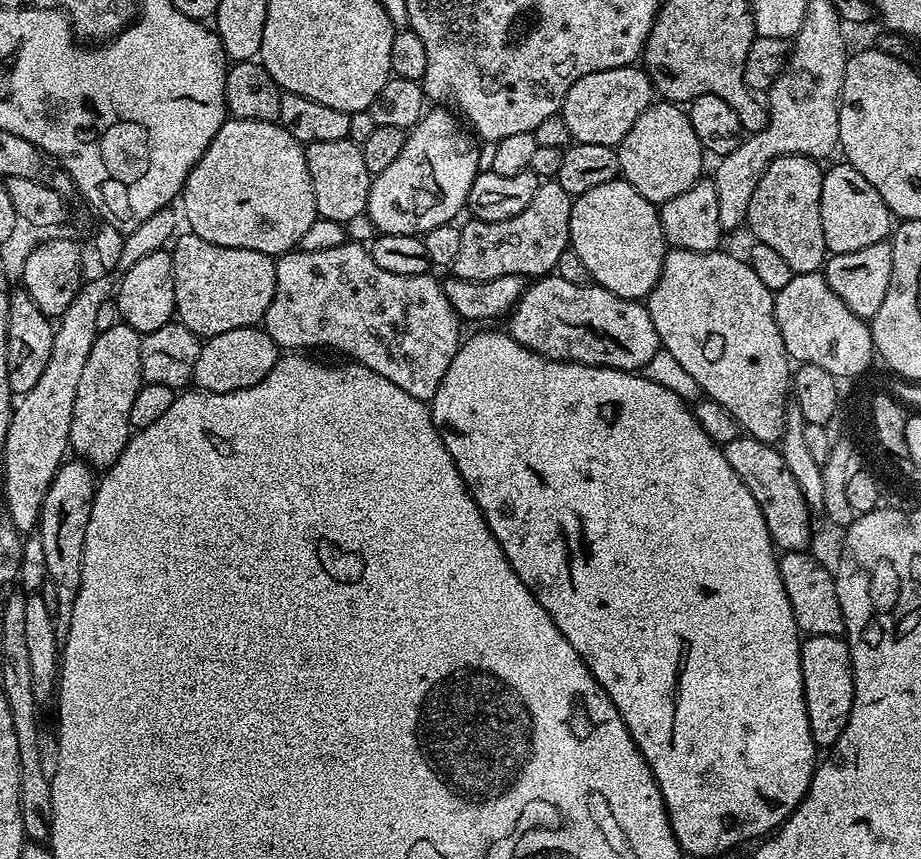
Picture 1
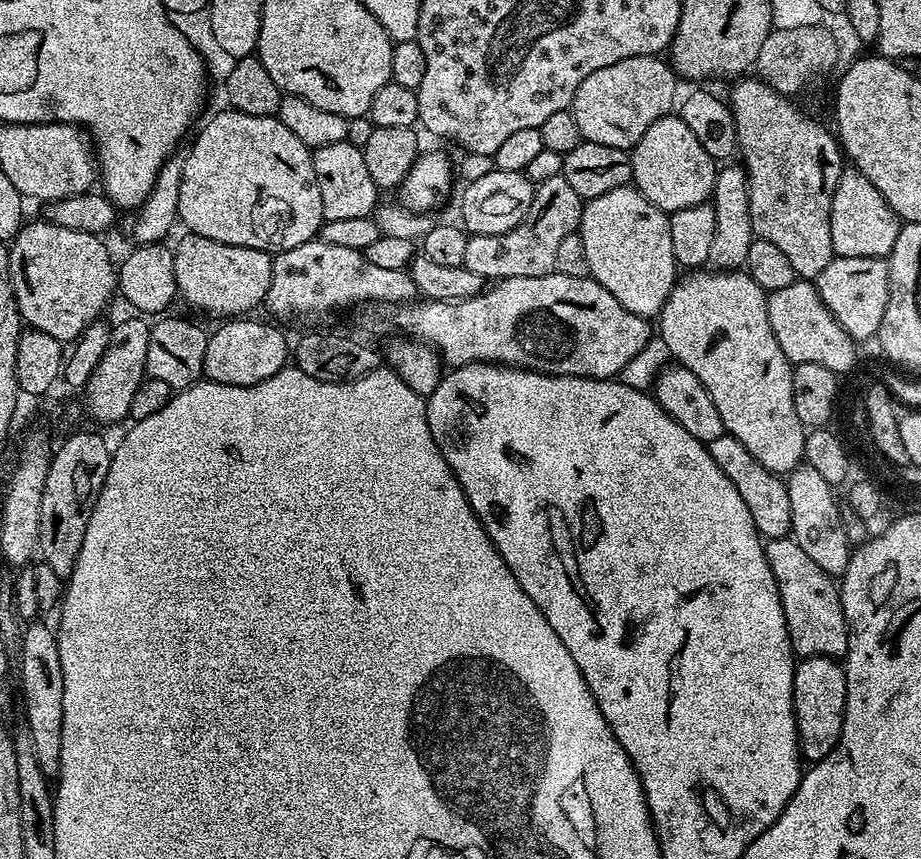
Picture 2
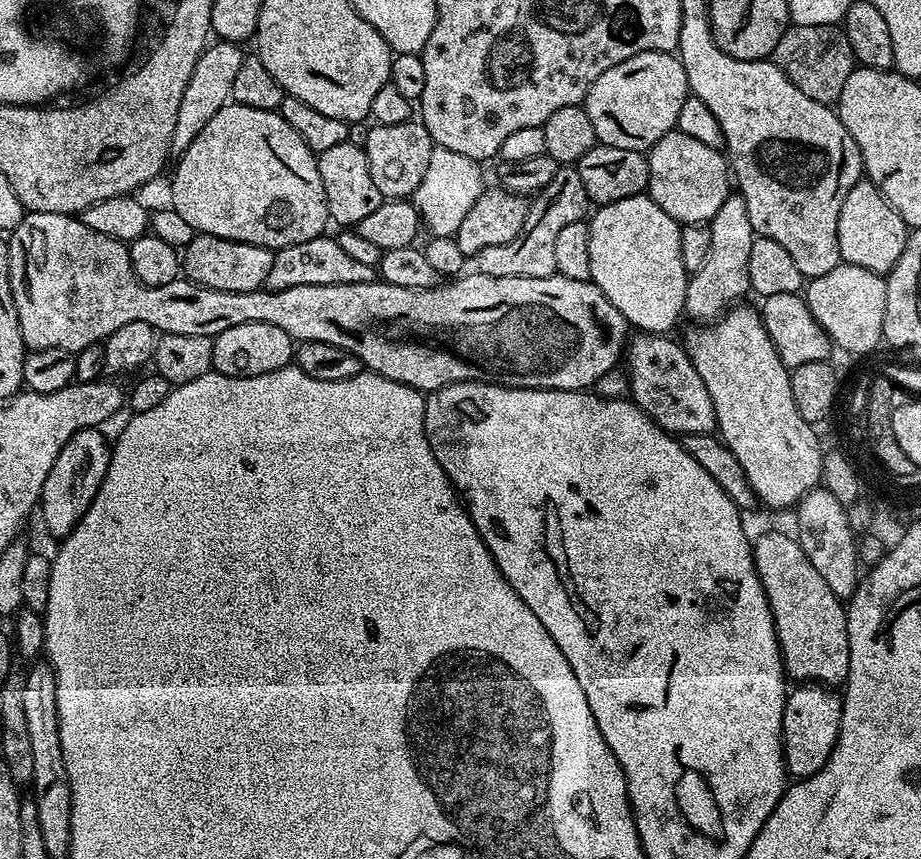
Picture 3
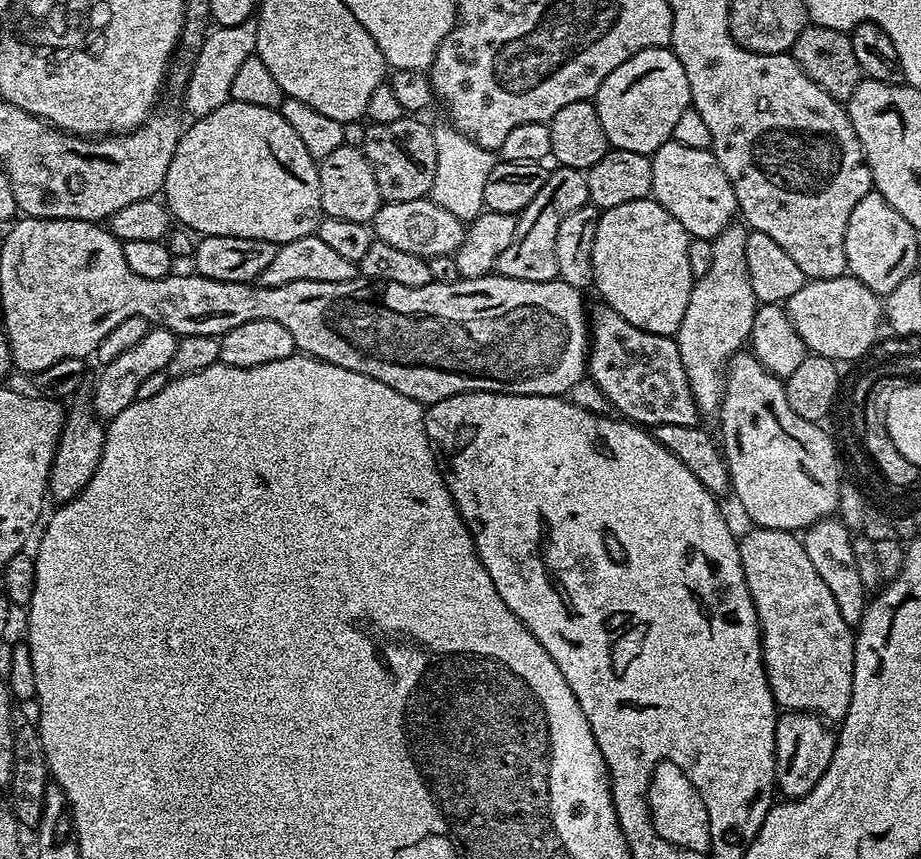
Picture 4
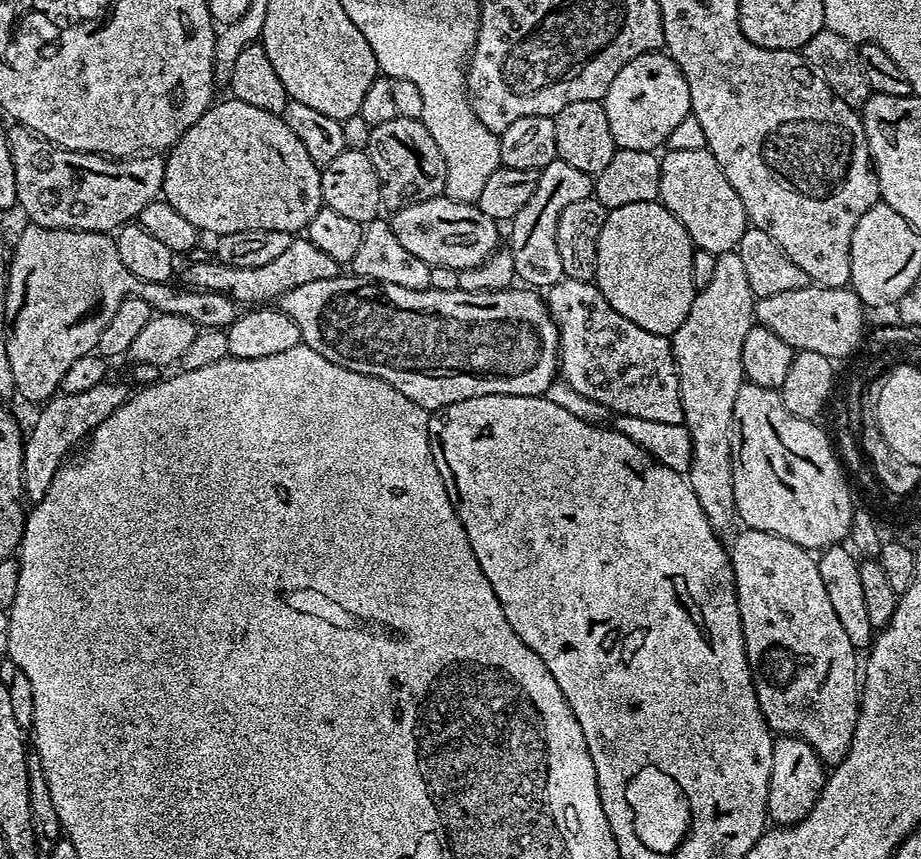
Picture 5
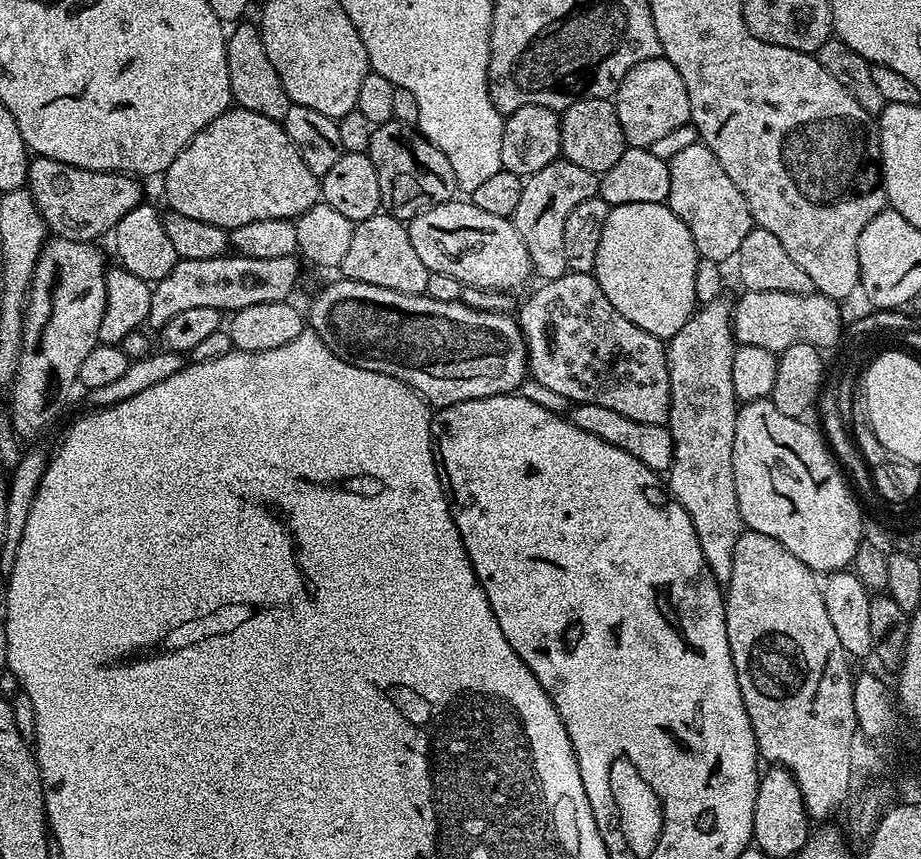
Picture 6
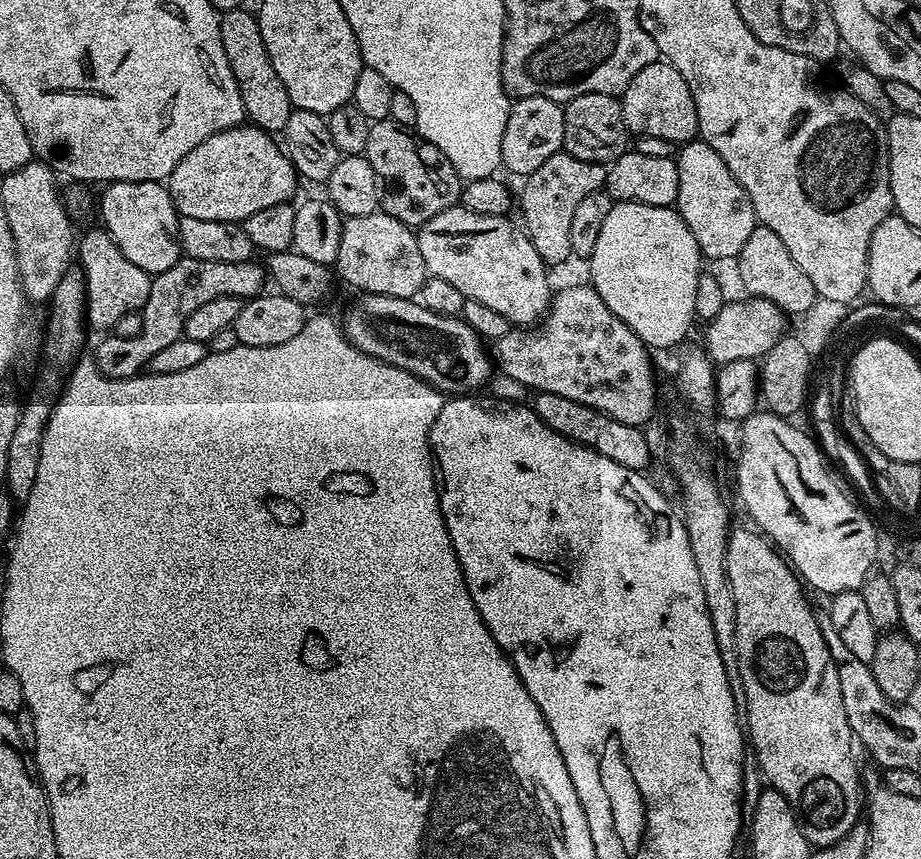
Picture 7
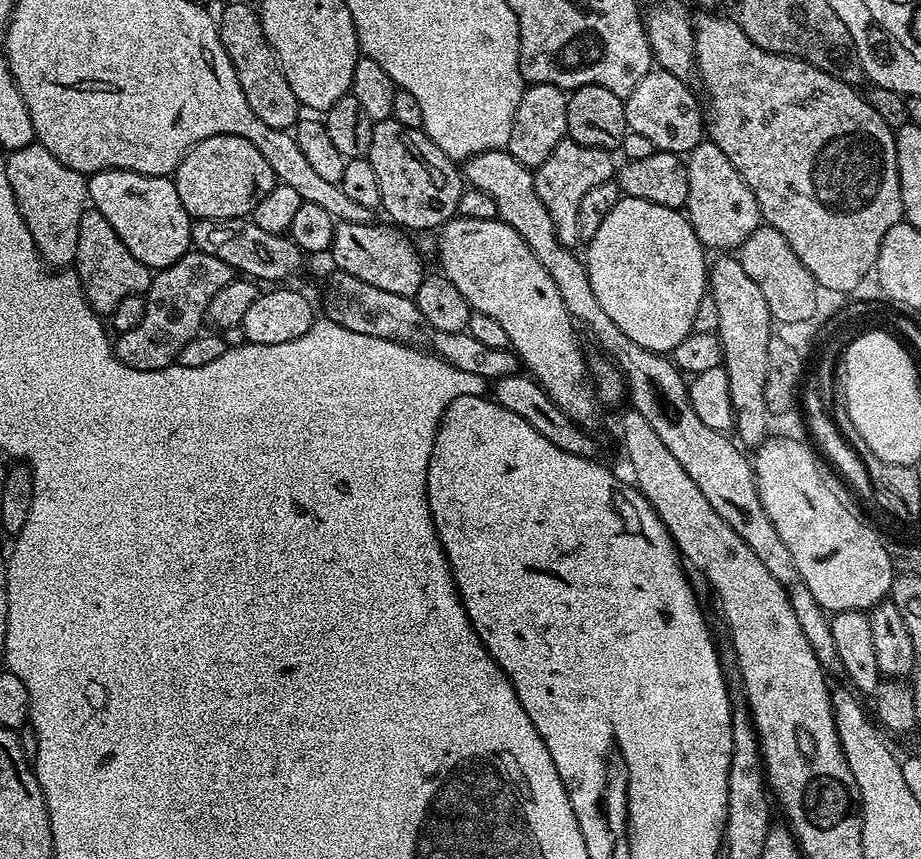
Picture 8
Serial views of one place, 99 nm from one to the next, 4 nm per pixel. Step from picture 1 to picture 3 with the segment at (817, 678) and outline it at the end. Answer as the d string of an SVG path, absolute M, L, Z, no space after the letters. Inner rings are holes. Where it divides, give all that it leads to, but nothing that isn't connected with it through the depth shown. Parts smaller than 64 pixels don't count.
M804 682L793 687L784 703L782 734L784 735L784 766L789 777L803 778L818 774L830 758L838 742L842 722L843 699L831 687L815 682Z

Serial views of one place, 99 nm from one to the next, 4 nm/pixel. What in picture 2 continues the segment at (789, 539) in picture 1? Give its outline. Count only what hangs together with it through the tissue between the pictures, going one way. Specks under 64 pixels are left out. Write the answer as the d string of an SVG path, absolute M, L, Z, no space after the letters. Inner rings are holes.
M725 434L714 438L714 442L707 445L710 458L718 462L718 470L722 470L722 474L726 474L730 482L734 482L734 490L742 494L742 502L746 502L746 510L750 510L750 518L754 518L754 526L760 531L761 537L769 541L789 535L792 519L787 483L777 473L762 466L762 462L758 462L754 454L750 454L750 450L746 450L746 446L738 442L738 438Z

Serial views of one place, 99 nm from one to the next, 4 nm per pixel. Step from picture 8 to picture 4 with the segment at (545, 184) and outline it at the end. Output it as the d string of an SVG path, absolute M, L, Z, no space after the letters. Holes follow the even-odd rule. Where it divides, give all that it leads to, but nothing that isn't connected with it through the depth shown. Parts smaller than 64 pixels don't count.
M553 167L546 178L546 186L534 194L534 202L519 213L514 230L514 242L506 246L495 266L495 271L506 278L518 278L522 282L546 282L558 277L558 258L554 254L554 238L558 238L558 226L566 214L589 203L588 177L579 168Z

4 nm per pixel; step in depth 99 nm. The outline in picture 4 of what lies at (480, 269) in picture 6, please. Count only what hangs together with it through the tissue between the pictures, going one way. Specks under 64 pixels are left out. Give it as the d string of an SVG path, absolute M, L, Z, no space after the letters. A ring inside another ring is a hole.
M431 198L414 202L381 203L370 227L375 239L386 242L386 246L394 246L394 250L406 250L406 254L425 258L451 256L463 248L466 239L465 221L450 214L450 210L442 210L442 206L438 206Z

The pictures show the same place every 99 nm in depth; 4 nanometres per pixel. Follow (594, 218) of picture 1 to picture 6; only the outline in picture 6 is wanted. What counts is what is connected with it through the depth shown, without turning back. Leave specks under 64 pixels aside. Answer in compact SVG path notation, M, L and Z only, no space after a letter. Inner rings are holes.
M667 203L618 204L609 207L606 226L602 226L594 275L618 314L650 334L670 338L686 326L698 307L694 294L697 259L686 222L668 209Z

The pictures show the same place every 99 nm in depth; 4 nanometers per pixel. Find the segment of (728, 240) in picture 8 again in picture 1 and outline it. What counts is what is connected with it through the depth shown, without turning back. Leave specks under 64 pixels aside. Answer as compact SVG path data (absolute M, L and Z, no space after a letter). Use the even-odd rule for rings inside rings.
M676 102L652 103L638 118L638 122L630 126L626 138L622 138L622 142L616 148L616 153L622 179L630 186L634 186L634 190L638 190L642 198L657 206L665 204L670 198L678 198L682 190L690 190L690 186L694 186L694 182L701 179L703 172L700 171L703 170L704 158L706 159L705 148L694 132L687 111Z

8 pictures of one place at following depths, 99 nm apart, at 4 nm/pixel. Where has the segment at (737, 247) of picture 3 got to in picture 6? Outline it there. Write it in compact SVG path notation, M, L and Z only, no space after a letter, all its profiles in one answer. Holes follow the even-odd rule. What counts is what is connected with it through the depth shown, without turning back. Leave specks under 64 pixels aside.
M719 299L699 305L686 326L682 326L682 330L671 336L666 344L670 374L670 414L666 427L674 442L674 458L672 467L666 473L666 488L671 499L678 501L682 510L686 510L694 526L694 534L698 534L702 558L706 558L706 566L710 566L714 578L722 586L730 582L730 574L734 570L734 546L738 546L738 538L745 531L744 519L738 510L738 490L734 490L732 461L734 426L738 411L732 359L738 345L732 335L732 308L724 303L723 299Z

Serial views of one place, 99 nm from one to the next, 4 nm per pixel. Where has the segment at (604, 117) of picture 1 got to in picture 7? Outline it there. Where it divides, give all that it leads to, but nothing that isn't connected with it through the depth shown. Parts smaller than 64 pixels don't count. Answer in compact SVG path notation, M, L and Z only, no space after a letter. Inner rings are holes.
M657 62L638 70L622 94L622 103L628 131L637 137L668 139L677 146L697 139L698 114L694 110L690 86L686 86L686 78L670 63Z

